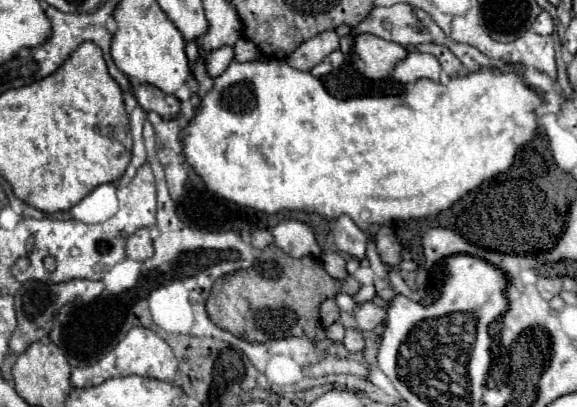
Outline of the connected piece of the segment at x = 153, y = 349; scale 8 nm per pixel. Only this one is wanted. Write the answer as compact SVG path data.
M136 326L102 360L98 360L96 364L84 366L84 368L74 368L72 376L70 376L70 384L74 388L92 388L96 384L102 384L104 380L116 378L116 376L144 376L144 378L154 378L154 380L164 380L164 382L174 384L176 370L178 370L178 360L176 360L172 348L152 330Z

